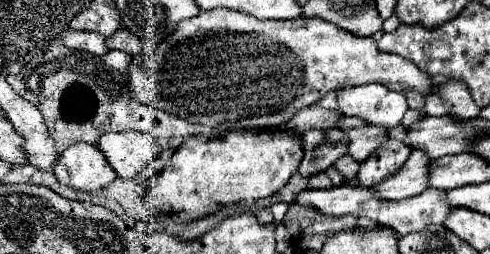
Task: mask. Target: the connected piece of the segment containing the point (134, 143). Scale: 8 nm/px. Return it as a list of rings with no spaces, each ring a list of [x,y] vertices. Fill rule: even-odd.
[[[107,132],[99,138],[101,152],[119,178],[135,178],[161,152],[159,142],[143,132]]]

